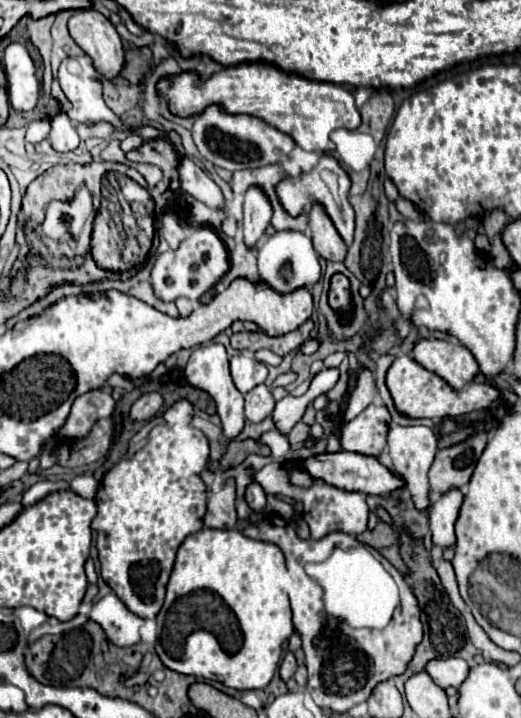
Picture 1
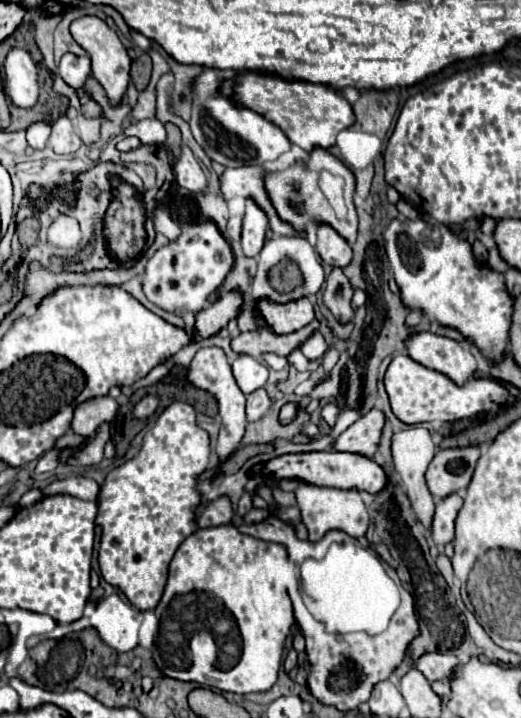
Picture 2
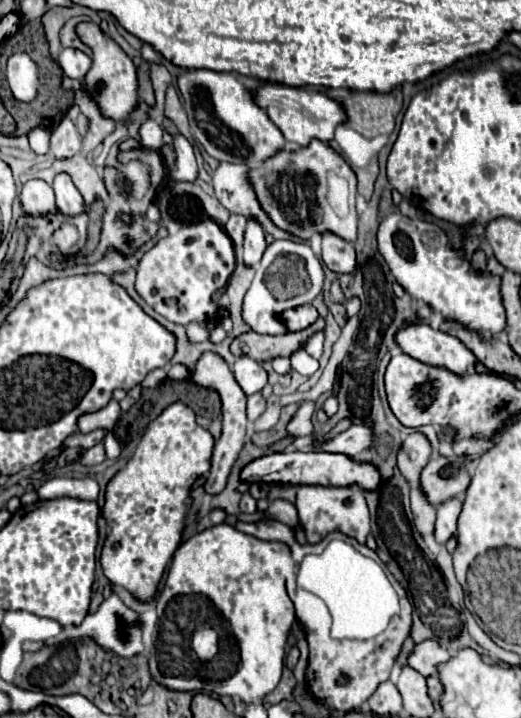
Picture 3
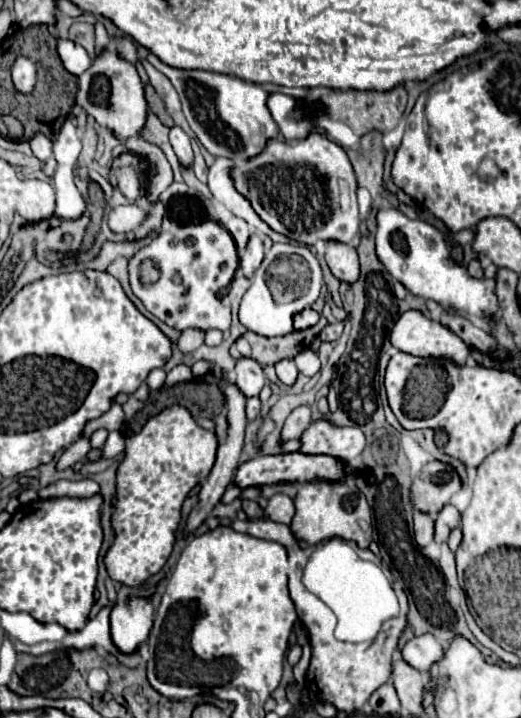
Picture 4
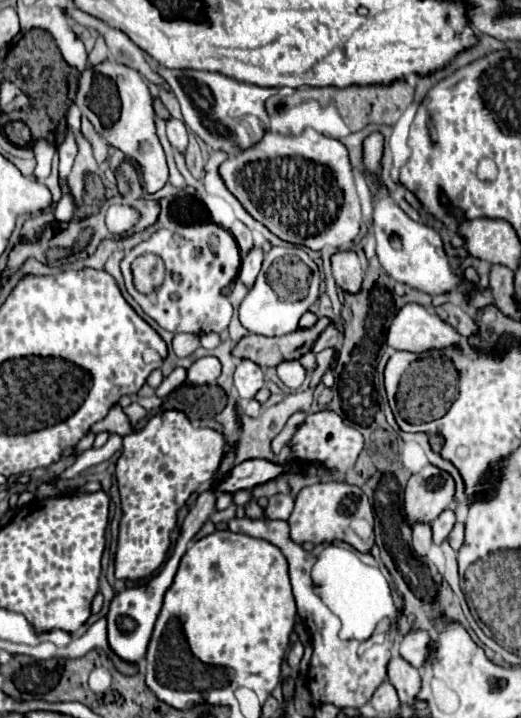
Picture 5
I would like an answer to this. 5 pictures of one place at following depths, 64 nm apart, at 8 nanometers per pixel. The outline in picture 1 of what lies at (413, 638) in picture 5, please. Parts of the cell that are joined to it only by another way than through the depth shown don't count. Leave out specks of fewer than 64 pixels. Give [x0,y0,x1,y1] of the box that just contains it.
[424,658,468,688]

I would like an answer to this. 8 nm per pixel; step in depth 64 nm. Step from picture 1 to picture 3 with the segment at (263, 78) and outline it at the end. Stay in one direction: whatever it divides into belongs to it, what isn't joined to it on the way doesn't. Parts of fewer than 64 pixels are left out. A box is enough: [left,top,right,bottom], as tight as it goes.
[256,84,346,146]

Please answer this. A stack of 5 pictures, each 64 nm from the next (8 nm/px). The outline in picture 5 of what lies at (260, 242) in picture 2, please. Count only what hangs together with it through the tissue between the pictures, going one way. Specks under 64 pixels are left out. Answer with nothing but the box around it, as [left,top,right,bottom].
[238,248,264,288]

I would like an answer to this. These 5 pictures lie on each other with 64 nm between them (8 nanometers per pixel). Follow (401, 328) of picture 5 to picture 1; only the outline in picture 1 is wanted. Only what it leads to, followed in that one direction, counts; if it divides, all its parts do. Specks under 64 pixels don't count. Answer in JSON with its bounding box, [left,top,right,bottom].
[412,340,478,390]

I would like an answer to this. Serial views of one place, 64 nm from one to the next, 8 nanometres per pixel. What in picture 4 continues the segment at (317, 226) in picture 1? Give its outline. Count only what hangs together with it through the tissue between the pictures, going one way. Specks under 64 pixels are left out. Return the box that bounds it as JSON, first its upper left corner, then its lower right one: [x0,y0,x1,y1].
[326,242,360,284]

